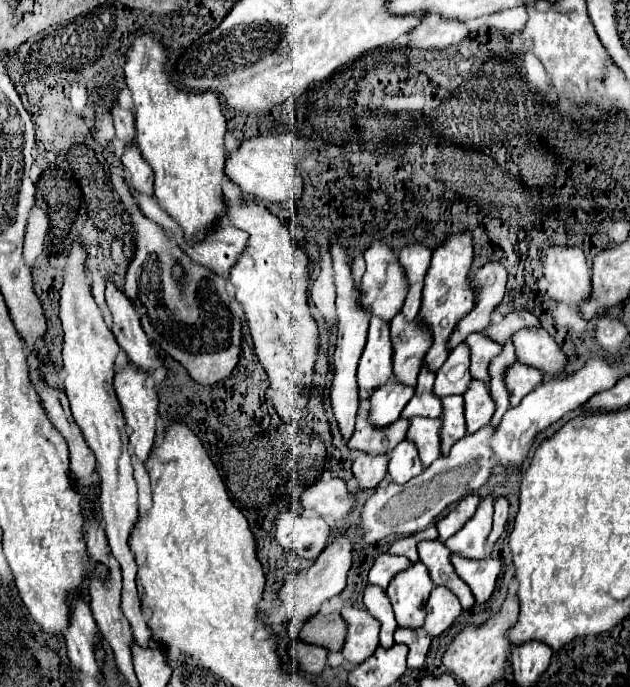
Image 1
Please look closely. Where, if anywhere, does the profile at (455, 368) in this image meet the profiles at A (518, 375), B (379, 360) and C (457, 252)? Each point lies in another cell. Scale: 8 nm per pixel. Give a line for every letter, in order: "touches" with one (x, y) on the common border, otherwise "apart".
A: apart
B: apart
C: touches (444, 362)

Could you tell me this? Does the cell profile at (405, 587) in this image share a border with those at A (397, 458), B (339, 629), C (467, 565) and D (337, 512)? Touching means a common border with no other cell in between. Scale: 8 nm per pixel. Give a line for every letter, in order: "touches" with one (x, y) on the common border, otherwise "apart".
A: apart
B: apart
C: apart
D: apart

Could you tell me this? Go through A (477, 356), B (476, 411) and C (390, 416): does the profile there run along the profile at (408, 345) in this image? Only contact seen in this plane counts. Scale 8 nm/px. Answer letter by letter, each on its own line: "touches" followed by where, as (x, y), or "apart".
A: apart
B: apart
C: touches (403, 383)

